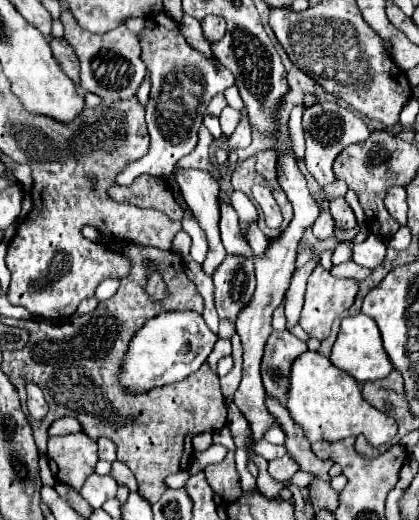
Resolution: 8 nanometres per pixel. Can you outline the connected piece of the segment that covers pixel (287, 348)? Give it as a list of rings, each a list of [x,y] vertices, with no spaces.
[[[287,330],[271,332],[265,344],[265,354],[261,362],[261,376],[263,376],[263,386],[267,394],[277,396],[279,400],[285,400],[293,358],[297,358],[305,350],[307,350],[307,344],[295,338],[291,332]]]

